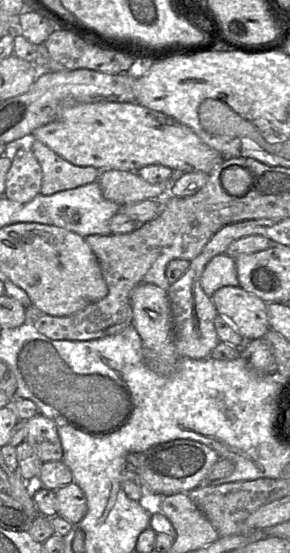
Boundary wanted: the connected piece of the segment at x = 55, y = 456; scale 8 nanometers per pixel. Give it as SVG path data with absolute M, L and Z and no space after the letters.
M42 414L26 421L25 441L35 450L41 461L60 461L63 449L55 423Z

